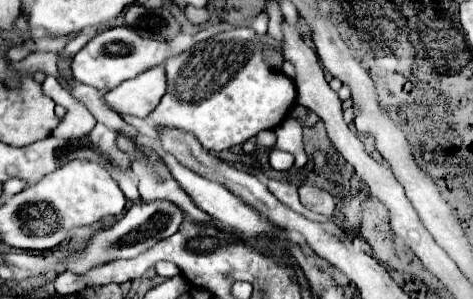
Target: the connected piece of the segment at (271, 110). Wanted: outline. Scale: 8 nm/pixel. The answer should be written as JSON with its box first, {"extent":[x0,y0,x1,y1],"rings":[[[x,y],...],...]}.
{"extent":[147,27,297,153],"rings":[[[235,27],[235,29],[231,29],[231,31],[219,33],[219,35],[211,37],[211,39],[207,39],[207,41],[201,41],[201,43],[193,45],[189,51],[181,53],[181,55],[175,57],[175,59],[169,59],[169,61],[167,61],[167,67],[165,67],[165,69],[167,69],[167,91],[165,91],[165,95],[161,97],[159,105],[155,107],[155,111],[149,113],[147,121],[149,121],[155,129],[179,129],[179,131],[185,131],[185,133],[193,133],[193,135],[197,137],[197,141],[201,143],[201,147],[203,147],[205,151],[211,151],[211,153],[215,153],[215,151],[225,151],[225,149],[231,149],[231,147],[235,147],[235,145],[239,145],[239,143],[245,143],[247,139],[255,137],[259,131],[275,129],[275,127],[287,117],[287,111],[295,105],[297,93],[295,93],[295,83],[289,81],[289,77],[285,77],[281,71],[273,71],[273,69],[267,67],[265,57],[263,57],[263,45],[269,45],[269,47],[273,47],[277,53],[281,53],[281,49],[277,49],[277,45],[273,45],[273,41],[269,41],[267,35],[257,37],[255,31],[249,29],[249,27]]]}

